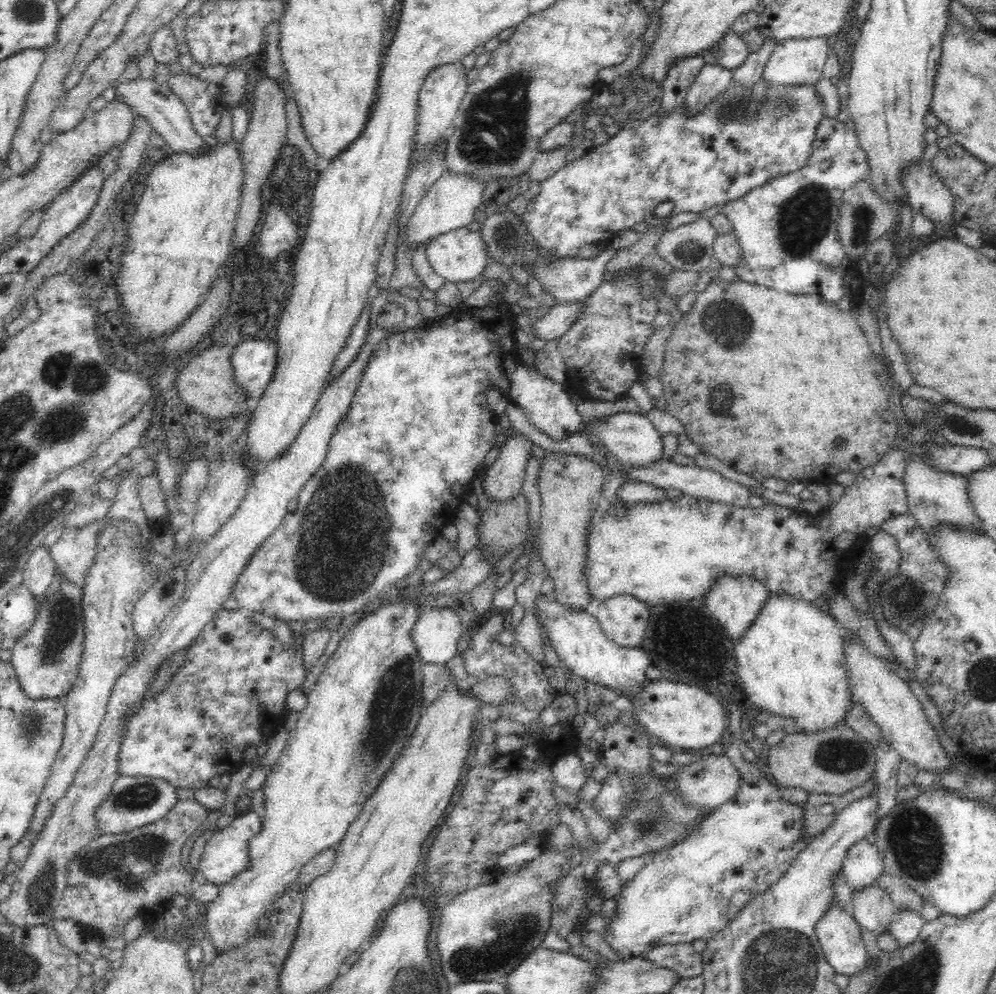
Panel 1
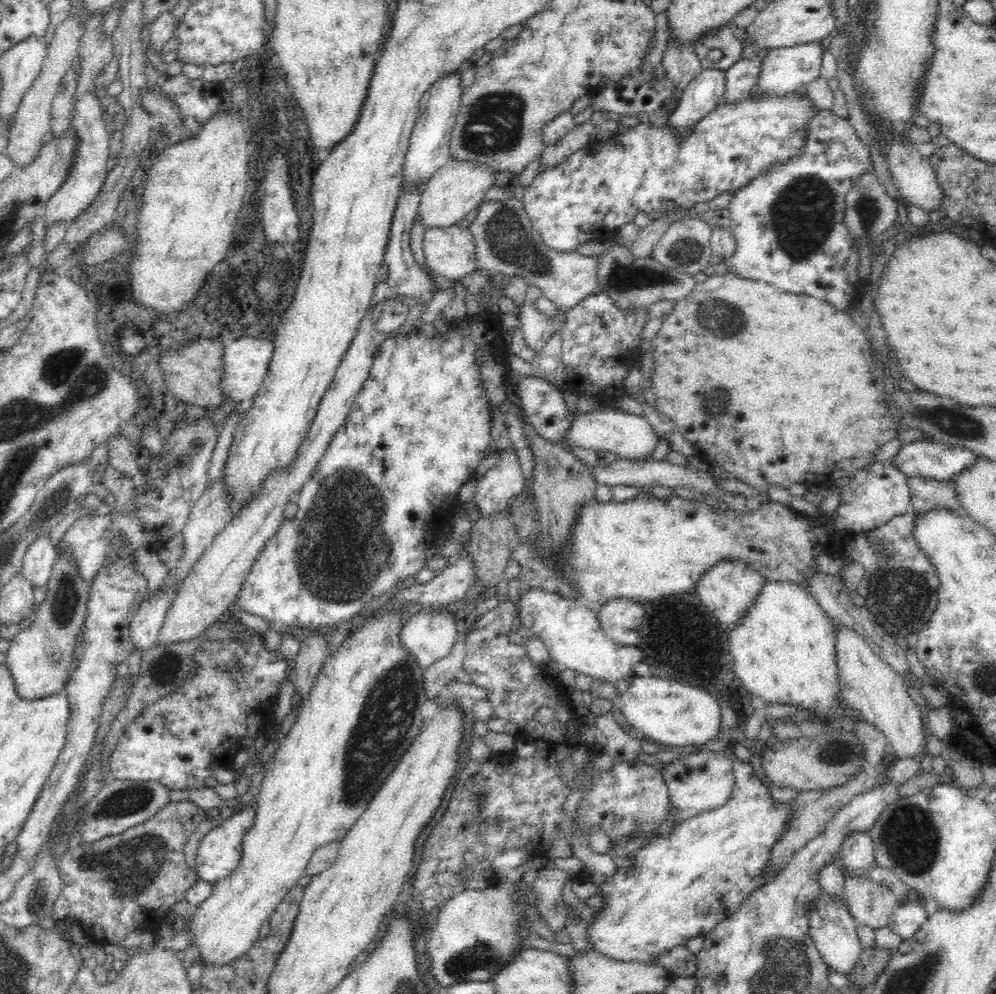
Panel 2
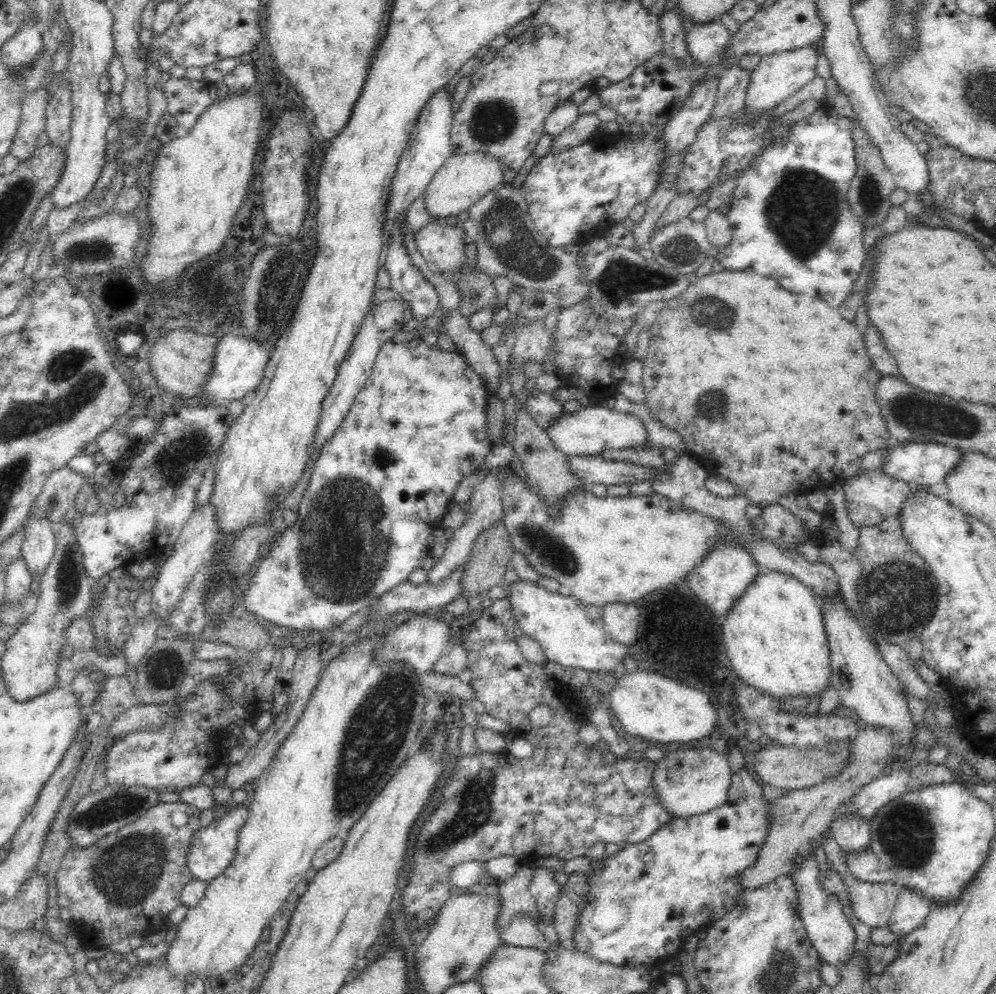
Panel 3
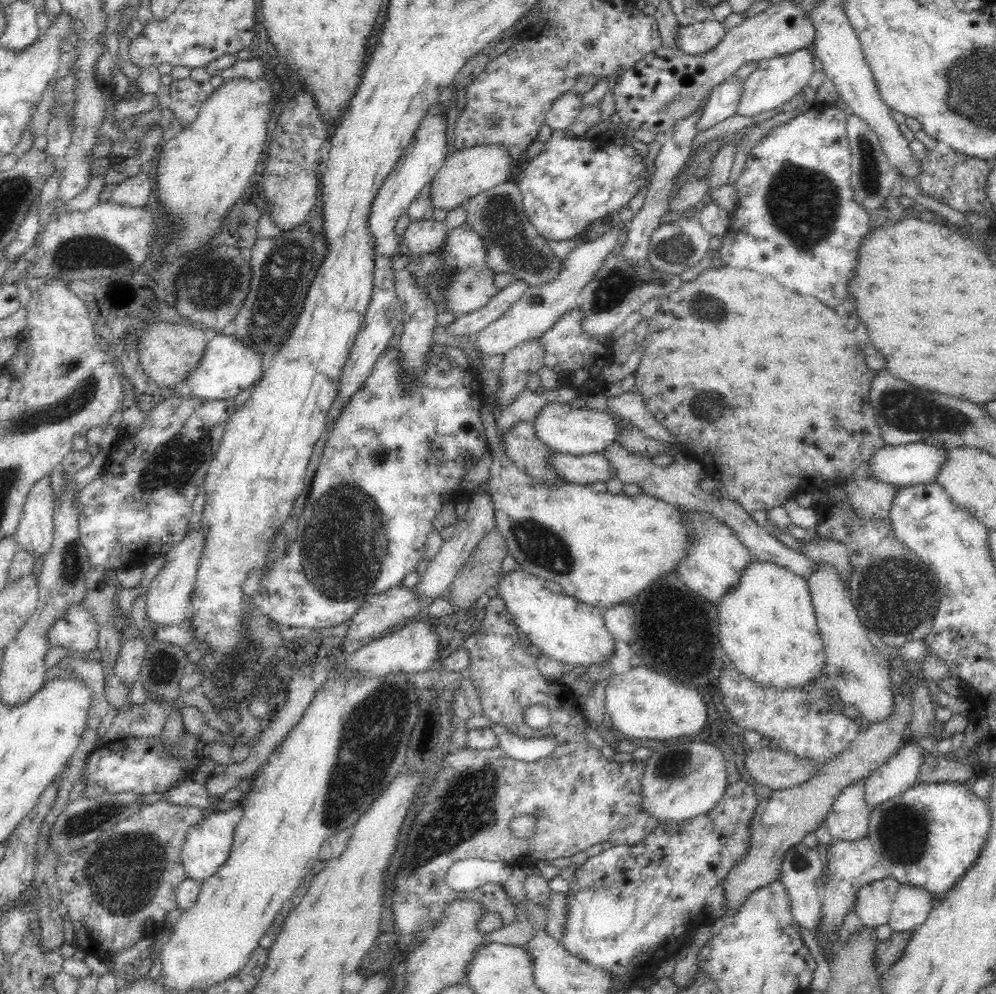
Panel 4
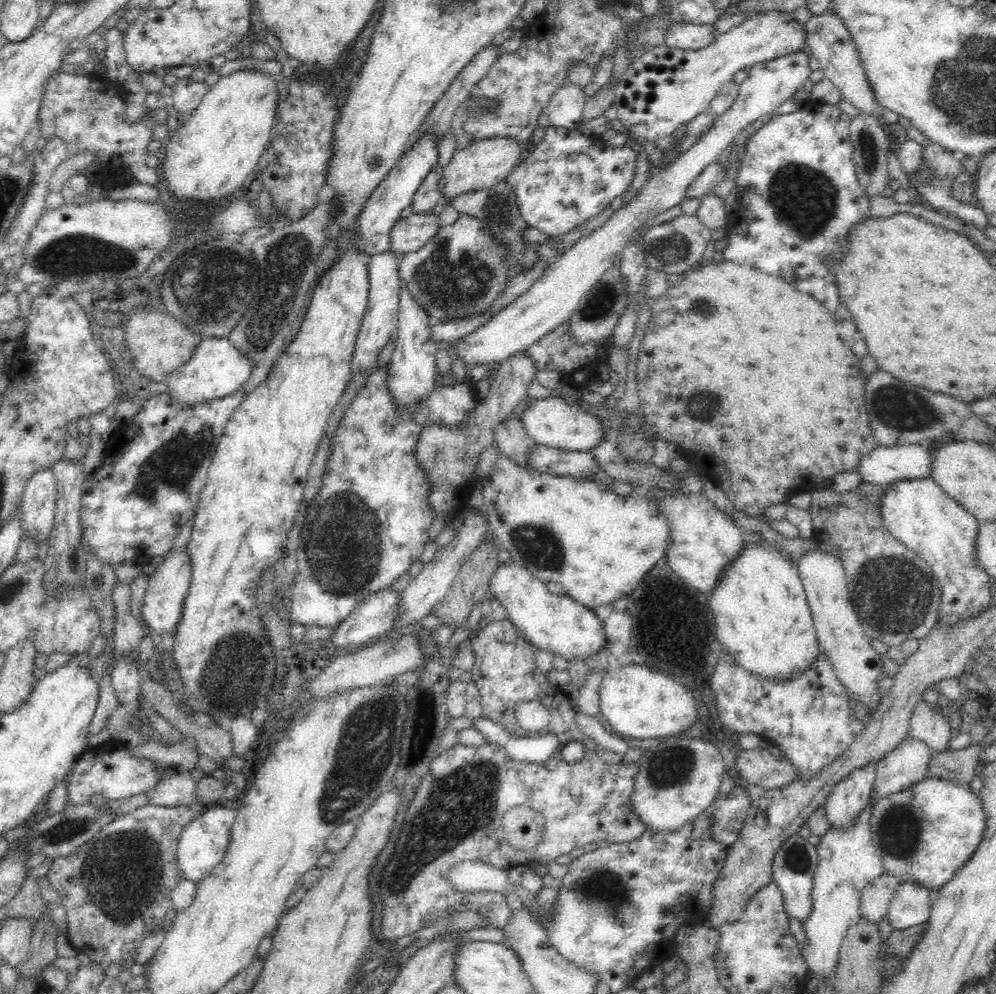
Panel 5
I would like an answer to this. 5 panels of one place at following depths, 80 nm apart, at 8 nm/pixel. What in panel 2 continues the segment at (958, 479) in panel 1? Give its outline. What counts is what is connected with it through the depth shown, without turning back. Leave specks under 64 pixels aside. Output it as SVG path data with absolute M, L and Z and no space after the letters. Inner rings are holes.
M912 477L908 479L909 489L911 492L911 508L915 512L924 514L936 506L961 512L956 493L954 493L954 483L947 481L932 481L922 477Z

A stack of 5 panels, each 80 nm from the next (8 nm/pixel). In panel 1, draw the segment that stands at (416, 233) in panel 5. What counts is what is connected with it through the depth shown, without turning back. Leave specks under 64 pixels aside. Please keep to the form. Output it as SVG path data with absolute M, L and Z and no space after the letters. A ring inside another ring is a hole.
M467 227L430 238L425 251L434 272L445 281L456 283L474 280L484 266L488 266L488 253L480 233Z

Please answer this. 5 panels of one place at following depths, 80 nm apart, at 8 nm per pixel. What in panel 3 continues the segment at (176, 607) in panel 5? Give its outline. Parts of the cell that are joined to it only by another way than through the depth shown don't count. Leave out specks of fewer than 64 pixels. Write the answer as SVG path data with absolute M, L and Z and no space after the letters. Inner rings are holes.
M210 503L202 507L195 507L188 522L180 533L177 543L173 546L173 553L164 560L159 568L156 583L151 588L151 613L158 617L158 621L165 622L168 615L177 607L186 587L192 582L192 578L198 574L198 569L211 557L214 544L218 542L218 521L212 511Z

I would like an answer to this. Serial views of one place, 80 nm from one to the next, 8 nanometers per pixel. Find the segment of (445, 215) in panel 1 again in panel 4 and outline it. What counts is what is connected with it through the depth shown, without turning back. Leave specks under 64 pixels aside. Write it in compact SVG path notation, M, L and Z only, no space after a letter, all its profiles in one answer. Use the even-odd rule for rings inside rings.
M478 144L478 146L454 151L446 157L443 165L431 180L431 197L434 208L444 208L448 211L460 207L466 198L472 198L476 194L508 181L516 165L509 150L502 144Z

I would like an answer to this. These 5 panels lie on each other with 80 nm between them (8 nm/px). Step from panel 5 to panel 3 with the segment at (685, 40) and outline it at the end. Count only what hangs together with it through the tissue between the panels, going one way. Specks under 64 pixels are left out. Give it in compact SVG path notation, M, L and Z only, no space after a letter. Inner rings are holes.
M719 20L696 22L685 27L684 39L688 53L700 64L716 64L722 60L730 31Z

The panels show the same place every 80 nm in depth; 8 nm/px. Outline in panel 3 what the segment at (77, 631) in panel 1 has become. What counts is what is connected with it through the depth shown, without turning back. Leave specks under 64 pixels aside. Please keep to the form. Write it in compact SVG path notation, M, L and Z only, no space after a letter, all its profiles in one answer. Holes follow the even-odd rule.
M64 517L58 522L55 529L55 547L54 554L50 562L46 564L44 573L40 576L41 584L39 595L37 596L37 606L34 612L22 622L14 631L12 636L5 642L5 652L1 656L1 680L6 687L8 695L16 702L26 702L40 694L44 694L54 688L56 684L56 666L60 662L60 648L64 646L64 626L68 626L76 616L87 614L90 606L90 585L92 580L88 577L85 567L85 558L83 552L75 539L72 522L64 520Z

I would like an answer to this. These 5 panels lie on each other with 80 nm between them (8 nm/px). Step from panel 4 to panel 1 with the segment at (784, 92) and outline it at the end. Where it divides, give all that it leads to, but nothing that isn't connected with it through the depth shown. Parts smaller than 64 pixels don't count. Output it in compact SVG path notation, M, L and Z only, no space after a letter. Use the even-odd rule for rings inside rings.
M788 39L776 43L761 80L772 86L814 85L822 77L831 39Z

